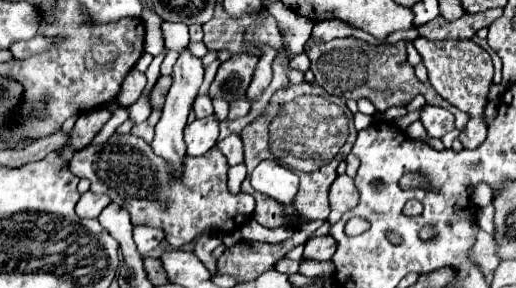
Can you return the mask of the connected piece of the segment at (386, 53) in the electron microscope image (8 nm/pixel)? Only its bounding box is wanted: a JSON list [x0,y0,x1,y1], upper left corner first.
[307,38,469,130]

